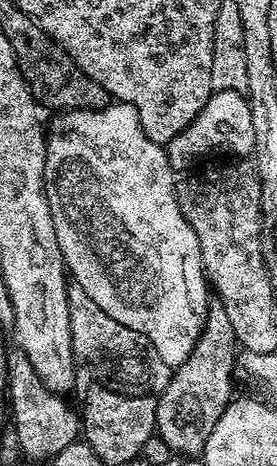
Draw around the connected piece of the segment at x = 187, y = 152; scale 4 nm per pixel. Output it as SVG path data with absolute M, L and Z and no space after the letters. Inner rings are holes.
M236 90L211 91L208 102L192 118L192 122L176 138L165 145L166 157L171 168L181 170L197 156L222 156L218 158L246 158L253 153L256 130L252 130L252 110L245 95Z

